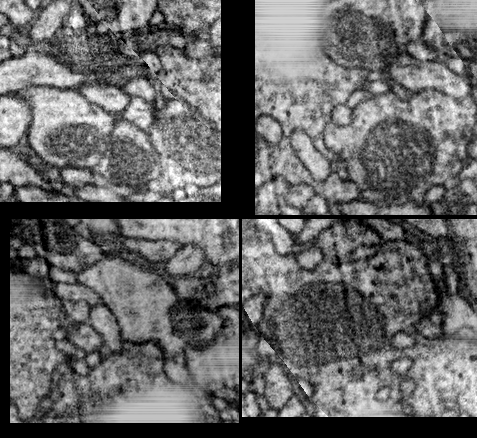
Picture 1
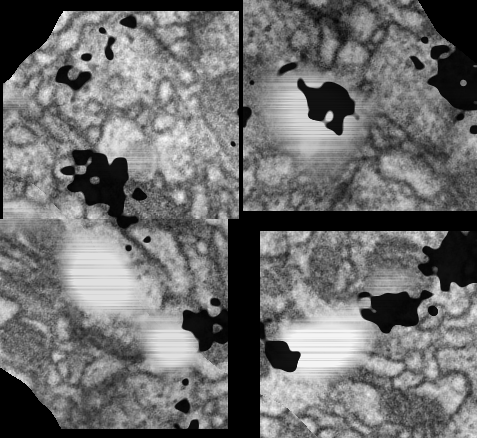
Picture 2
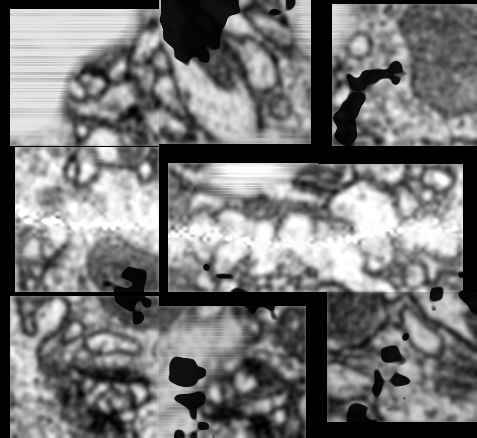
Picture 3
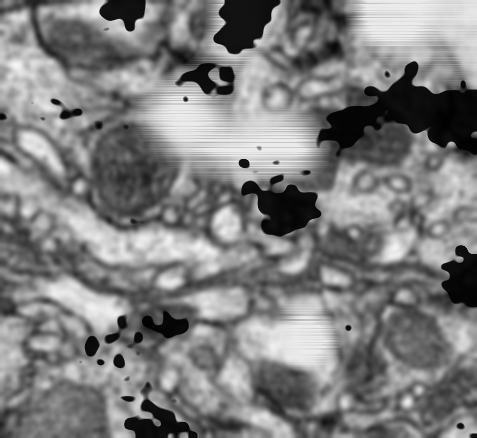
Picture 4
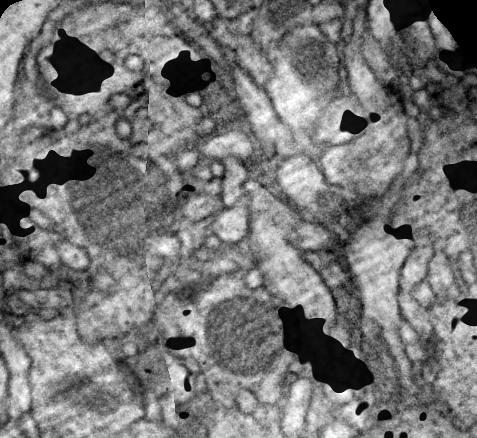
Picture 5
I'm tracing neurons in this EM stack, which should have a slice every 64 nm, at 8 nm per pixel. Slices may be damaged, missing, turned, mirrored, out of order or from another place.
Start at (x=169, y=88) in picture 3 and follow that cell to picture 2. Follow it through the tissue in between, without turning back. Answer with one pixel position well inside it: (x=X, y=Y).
(x=97, y=218)

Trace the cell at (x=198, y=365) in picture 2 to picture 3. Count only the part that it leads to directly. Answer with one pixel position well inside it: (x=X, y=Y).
(x=375, y=214)

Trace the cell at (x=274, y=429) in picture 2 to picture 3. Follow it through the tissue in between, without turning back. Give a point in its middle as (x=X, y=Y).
(x=436, y=178)

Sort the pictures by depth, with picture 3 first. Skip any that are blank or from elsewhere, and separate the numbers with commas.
3, 4, 5, 1, 2

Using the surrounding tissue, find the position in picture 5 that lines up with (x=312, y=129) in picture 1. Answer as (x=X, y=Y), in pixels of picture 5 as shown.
(x=276, y=418)

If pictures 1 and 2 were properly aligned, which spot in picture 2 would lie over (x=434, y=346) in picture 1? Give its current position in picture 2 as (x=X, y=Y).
(x=158, y=52)

